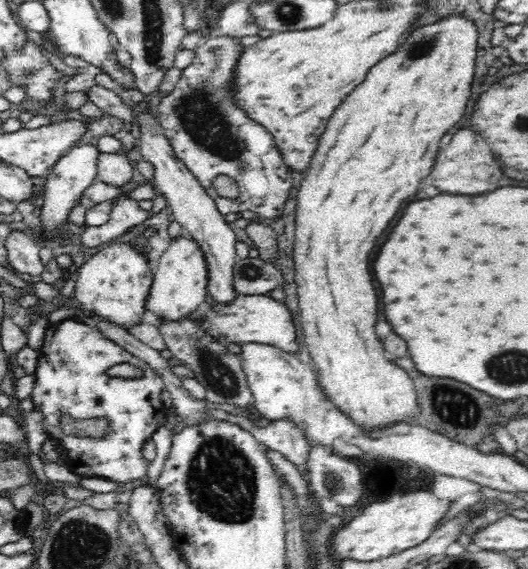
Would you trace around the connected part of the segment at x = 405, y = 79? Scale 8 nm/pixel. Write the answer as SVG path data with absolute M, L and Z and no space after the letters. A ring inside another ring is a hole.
M449 17L437 23L429 23L427 27L412 29L415 31L413 37L407 39L407 43L401 47L401 53L397 53L397 57L389 57L389 61L381 61L381 65L377 65L377 69L373 69L369 73L369 77L365 79L365 85L361 85L361 89L357 89L357 93L353 93L353 97L349 97L349 101L345 101L345 105L339 105L337 113L333 113L333 121L329 121L326 125L323 135L321 135L319 143L313 152L309 169L305 172L305 177L300 183L297 194L297 206L295 209L295 225L293 226L292 236L293 242L293 259L295 262L295 282L297 284L297 298L299 299L299 309L301 310L301 327L303 327L303 339L309 349L310 358L313 359L315 367L317 367L316 380L322 389L322 395L326 397L326 401L337 407L337 410L353 421L362 433L371 435L373 431L383 431L383 429L393 428L398 424L409 424L414 418L421 416L421 405L417 399L417 389L413 385L413 379L409 377L409 373L399 367L397 363L393 363L391 359L387 359L385 355L385 347L377 335L377 321L379 321L379 291L375 291L375 277L371 275L371 261L373 255L379 247L379 241L383 239L383 233L389 229L389 225L395 221L393 217L399 215L403 203L411 199L417 193L417 185L423 181L423 177L427 177L433 169L435 157L437 157L437 145L441 141L441 137L451 131L459 121L461 113L465 113L465 105L467 99L471 95L471 83L473 83L473 67L475 67L475 49L477 49L478 33L476 27L468 20L462 17Z

